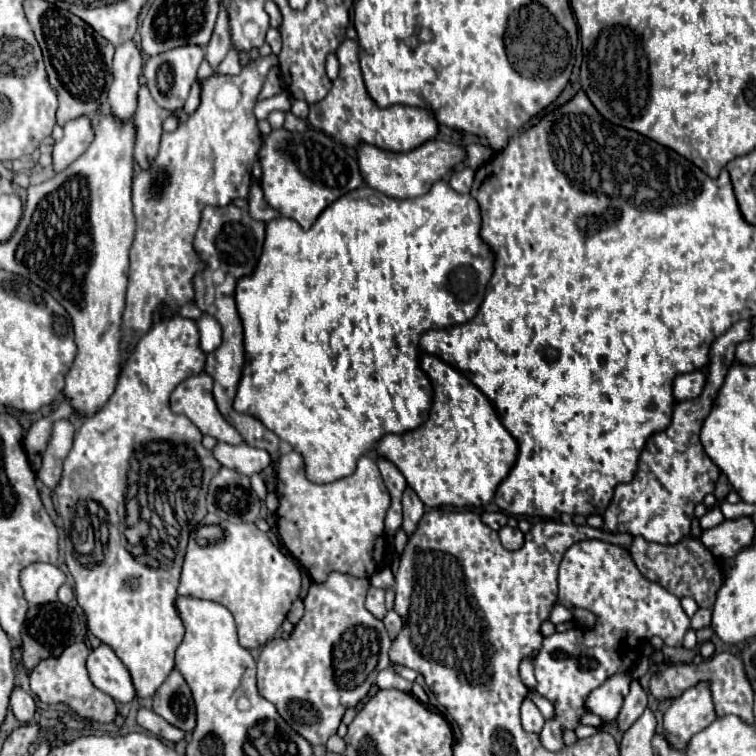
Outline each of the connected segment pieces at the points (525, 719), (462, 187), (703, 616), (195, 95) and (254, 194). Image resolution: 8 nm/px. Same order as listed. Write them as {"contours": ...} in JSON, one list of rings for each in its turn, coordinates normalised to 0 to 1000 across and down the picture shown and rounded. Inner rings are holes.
{"contours":[[[[696,923],[690,929],[690,960],[693,960],[693,966],[696,968],[714,968],[720,955],[722,955],[722,950],[712,939],[712,934],[701,923]]],[[[616,220],[616,222],[608,225],[608,228],[598,228],[598,233],[595,233],[595,246],[598,246],[603,254],[622,254],[624,238],[627,238],[627,225]]],[[[923,804],[921,812],[915,815],[915,833],[929,833],[929,831],[937,831],[942,823],[942,807],[934,807],[934,804]]],[[[259,107],[251,119],[251,124],[242,140],[243,148],[254,151],[265,138],[265,107]]],[[[333,243],[333,246],[331,246],[328,270],[331,270],[331,283],[333,283],[333,288],[341,291],[341,294],[349,294],[349,296],[352,296],[352,294],[357,294],[357,291],[362,291],[362,288],[370,286],[368,278],[362,278],[360,272],[354,272],[354,270],[349,267],[349,259],[347,259],[347,251],[344,251],[341,243]]]]}

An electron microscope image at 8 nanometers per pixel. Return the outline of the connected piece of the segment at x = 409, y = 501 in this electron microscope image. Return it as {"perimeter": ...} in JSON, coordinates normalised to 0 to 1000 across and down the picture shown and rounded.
{"perimeter":[[[537,643],[534,653],[532,653],[532,672],[534,672],[534,701],[537,706],[545,706],[545,701],[550,701],[550,690],[558,685],[561,680],[561,667],[556,664],[556,659],[550,656],[550,651]]]}

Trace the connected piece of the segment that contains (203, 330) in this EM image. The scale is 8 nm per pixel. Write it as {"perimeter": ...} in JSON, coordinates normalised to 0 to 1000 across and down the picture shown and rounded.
{"perimeter":[[[270,415],[262,423],[262,434],[265,434],[265,463],[272,466],[272,468],[280,466],[280,463],[286,463],[291,458],[291,452],[294,452],[291,429],[280,418]]]}

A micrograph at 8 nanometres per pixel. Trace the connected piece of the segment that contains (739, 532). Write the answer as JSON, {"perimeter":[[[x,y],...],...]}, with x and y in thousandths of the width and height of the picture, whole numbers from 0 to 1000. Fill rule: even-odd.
{"perimeter":[[[992,685],[979,688],[958,688],[952,696],[931,701],[926,709],[926,717],[950,738],[950,741],[966,741],[979,728],[995,720],[997,696]]]}

